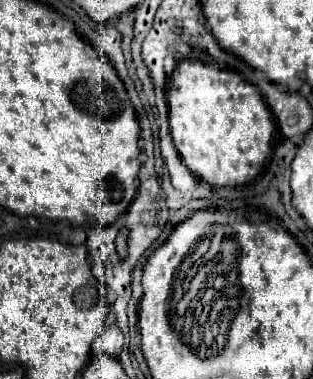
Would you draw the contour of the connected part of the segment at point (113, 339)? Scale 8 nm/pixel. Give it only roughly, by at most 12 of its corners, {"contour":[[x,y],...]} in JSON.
{"contour":[[117,324],[105,326],[91,352],[117,356],[123,332]]}

